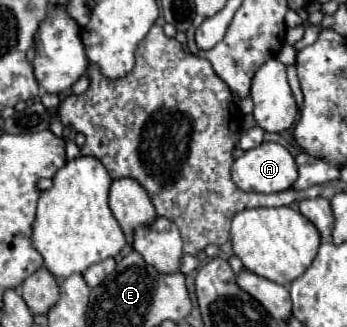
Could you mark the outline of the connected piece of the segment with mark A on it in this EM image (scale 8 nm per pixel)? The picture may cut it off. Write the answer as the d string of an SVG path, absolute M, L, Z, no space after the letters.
M261 142L257 148L247 150L243 156L235 158L231 166L233 182L245 192L283 192L289 190L297 178L297 164L289 150L277 142Z

